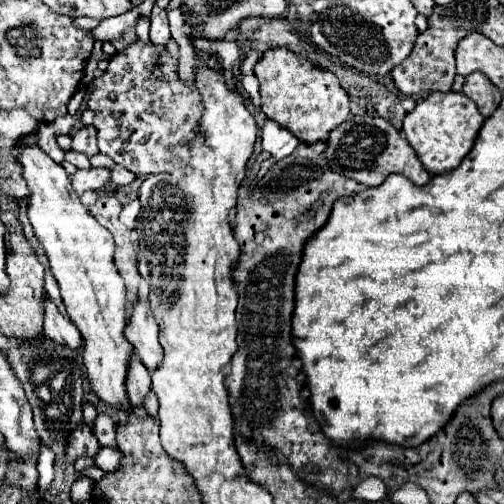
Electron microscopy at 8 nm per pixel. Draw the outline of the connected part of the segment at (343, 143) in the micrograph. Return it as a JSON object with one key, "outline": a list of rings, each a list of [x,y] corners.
{"outline":[[[366,116],[360,122],[340,124],[330,132],[330,144],[324,154],[328,156],[334,172],[340,172],[342,176],[352,178],[364,186],[378,186],[388,174],[402,174],[418,186],[424,186],[430,180],[430,174],[422,168],[408,140],[384,118]]]}

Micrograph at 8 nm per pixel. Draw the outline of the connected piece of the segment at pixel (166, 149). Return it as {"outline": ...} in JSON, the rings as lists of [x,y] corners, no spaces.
{"outline":[[[136,38],[130,46],[116,52],[110,58],[108,68],[100,78],[94,78],[94,92],[88,98],[88,108],[94,112],[94,128],[100,154],[110,156],[122,168],[136,176],[148,176],[158,172],[174,172],[176,164],[184,166],[190,158],[190,146],[198,134],[198,122],[204,114],[200,92],[180,80],[176,62],[170,58],[164,46],[142,42]]]}

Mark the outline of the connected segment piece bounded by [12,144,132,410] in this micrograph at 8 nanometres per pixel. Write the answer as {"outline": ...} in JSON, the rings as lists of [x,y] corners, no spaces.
{"outline":[[[14,146],[14,156],[24,168],[24,178],[30,188],[28,220],[34,228],[34,236],[42,244],[50,270],[58,282],[66,312],[82,334],[84,340],[84,366],[88,380],[98,398],[106,404],[128,410],[126,396],[126,372],[128,358],[132,356],[132,344],[124,338],[126,326],[126,290],[124,282],[114,266],[114,244],[106,228],[102,228],[80,204],[68,174],[60,164],[48,158],[38,146]]]}

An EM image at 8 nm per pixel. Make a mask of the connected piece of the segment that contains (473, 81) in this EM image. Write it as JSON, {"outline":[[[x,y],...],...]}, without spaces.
{"outline":[[[472,72],[466,76],[464,94],[476,102],[484,118],[492,116],[502,100],[502,92],[482,72]]]}

